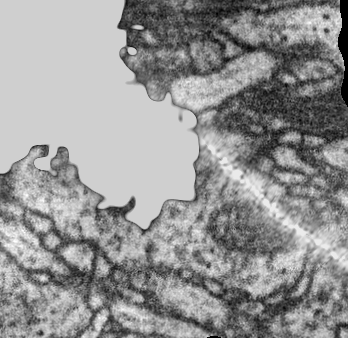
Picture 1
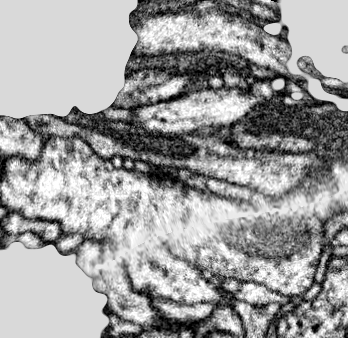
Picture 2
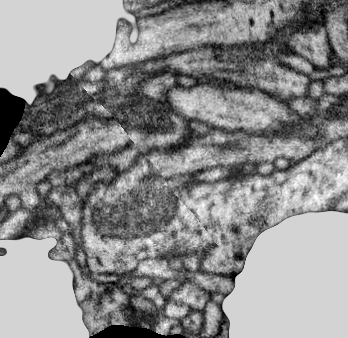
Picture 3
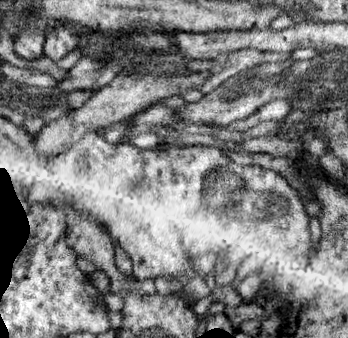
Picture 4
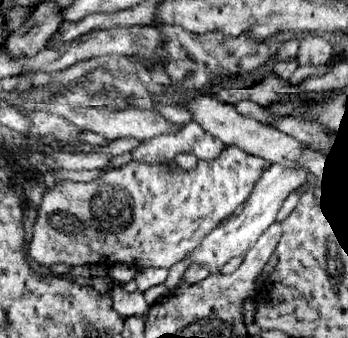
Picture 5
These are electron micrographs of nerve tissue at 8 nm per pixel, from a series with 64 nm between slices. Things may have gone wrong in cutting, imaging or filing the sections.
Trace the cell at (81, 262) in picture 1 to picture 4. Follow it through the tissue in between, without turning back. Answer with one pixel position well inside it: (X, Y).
(125, 266)

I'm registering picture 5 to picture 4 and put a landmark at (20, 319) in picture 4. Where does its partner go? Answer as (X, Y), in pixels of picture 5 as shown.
(335, 319)

